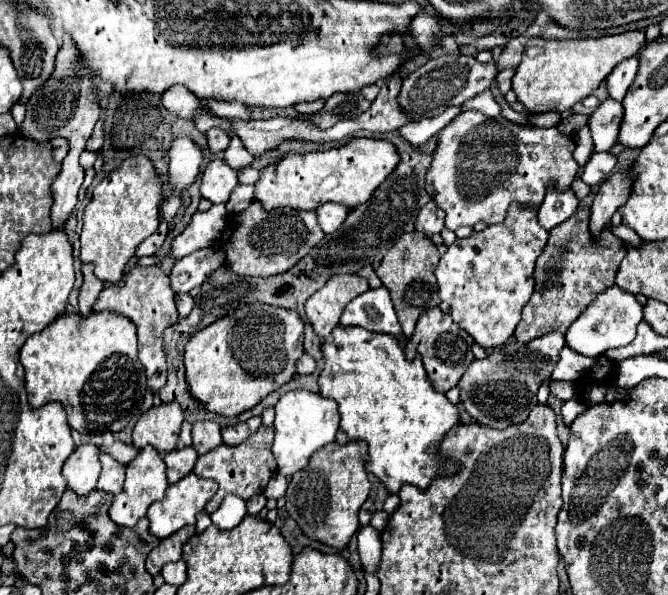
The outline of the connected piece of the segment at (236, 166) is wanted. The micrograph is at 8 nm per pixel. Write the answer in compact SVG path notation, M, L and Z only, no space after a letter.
M233 136L229 148L225 150L225 162L227 162L235 172L241 172L241 170L245 170L247 166L251 166L253 160L255 160L255 156L249 154L247 148L243 148L241 140Z

